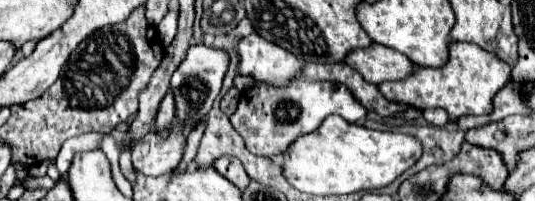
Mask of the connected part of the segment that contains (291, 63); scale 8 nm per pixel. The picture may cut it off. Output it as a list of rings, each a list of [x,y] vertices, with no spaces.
[[[257,33],[243,37],[237,45],[237,53],[239,75],[251,75],[269,85],[287,85],[303,65],[293,53],[265,41]]]

